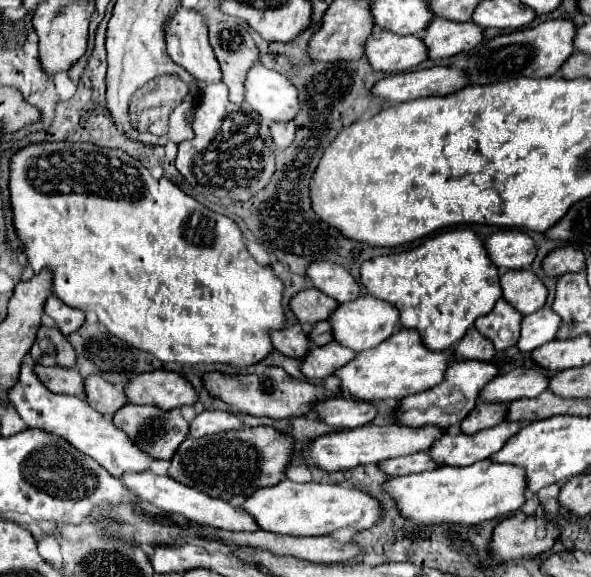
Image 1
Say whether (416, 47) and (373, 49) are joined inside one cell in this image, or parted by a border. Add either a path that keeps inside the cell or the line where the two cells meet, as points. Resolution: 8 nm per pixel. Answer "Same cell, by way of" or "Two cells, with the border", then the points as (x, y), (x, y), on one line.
Same cell, by way of (385, 45)

